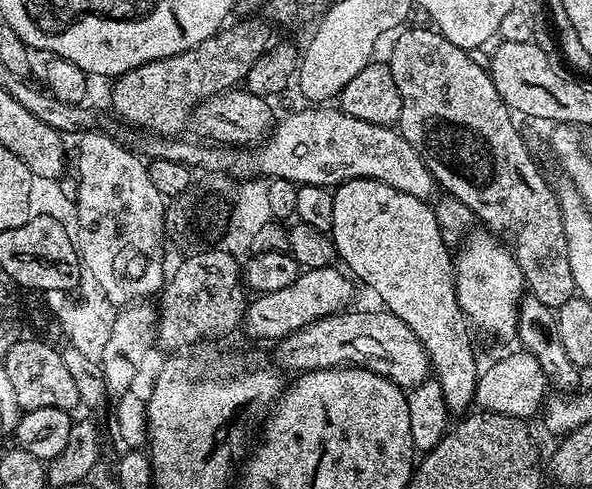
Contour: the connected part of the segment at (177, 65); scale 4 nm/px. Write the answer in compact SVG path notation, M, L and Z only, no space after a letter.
M251 16L235 21L235 26L227 25L196 48L155 62L146 62L127 74L117 75L115 82L118 83L110 94L110 102L115 110L113 113L118 113L128 125L134 126L130 128L142 132L181 135L182 129L185 126L187 129L191 121L192 112L205 98L245 83L253 62L268 50L272 42L271 27L265 21L262 23L257 20L257 17Z

